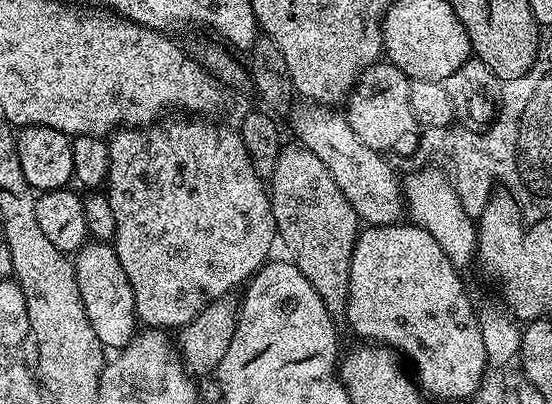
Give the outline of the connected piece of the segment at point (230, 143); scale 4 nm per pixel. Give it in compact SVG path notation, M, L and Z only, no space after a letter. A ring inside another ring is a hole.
M189 115L174 117L177 117L174 121L162 119L144 127L122 127L108 138L107 196L111 208L115 210L115 235L111 244L117 253L119 263L123 263L123 271L127 271L127 283L131 283L131 291L135 295L135 311L138 322L150 329L166 331L177 331L182 325L191 324L212 301L240 290L253 274L270 260L269 252L273 249L273 241L275 245L278 240L277 224L269 202L269 190L266 182L255 171L255 167L251 167L251 157L247 155L247 147L243 147L240 132L236 128L228 129L225 125L208 125L205 122L208 120L194 119Z

